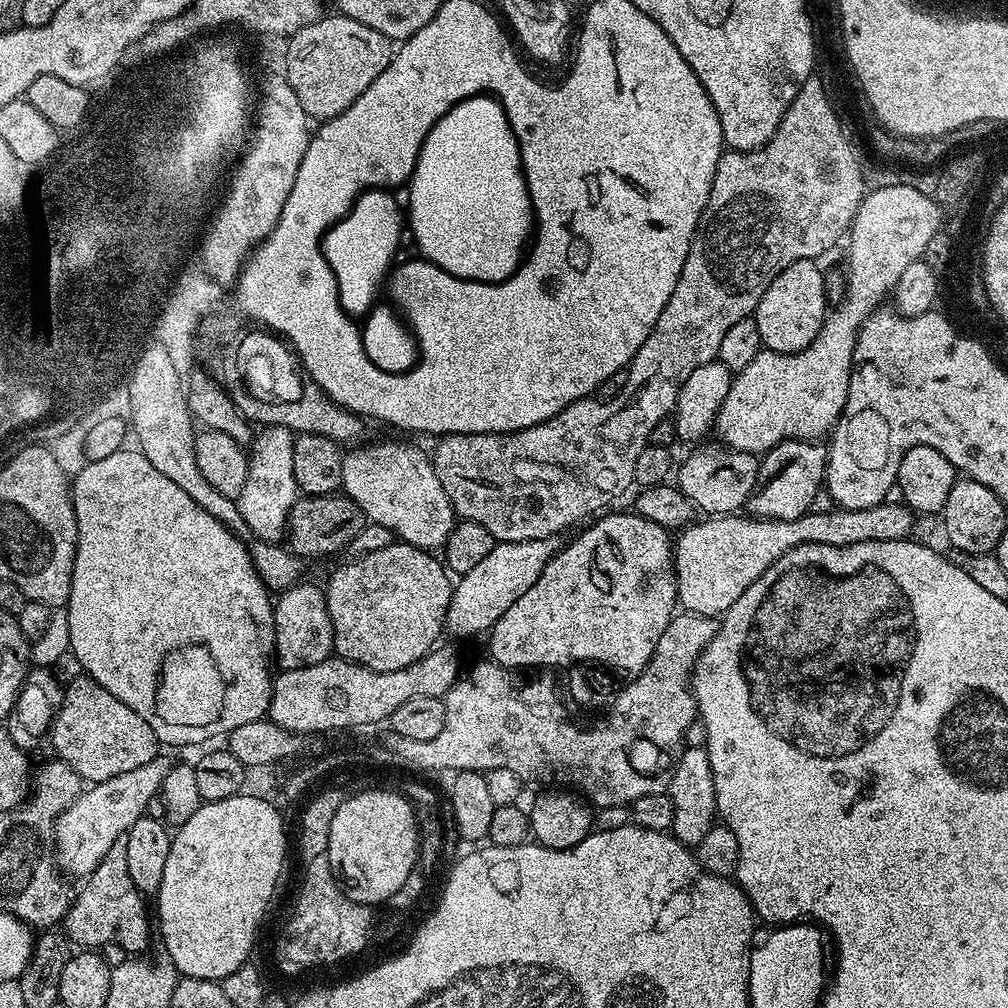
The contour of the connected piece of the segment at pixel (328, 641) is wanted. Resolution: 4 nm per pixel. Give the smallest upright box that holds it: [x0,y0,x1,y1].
[273,582,334,671]

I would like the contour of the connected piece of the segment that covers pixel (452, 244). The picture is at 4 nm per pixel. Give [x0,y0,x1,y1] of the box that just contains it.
[406,94,534,284]

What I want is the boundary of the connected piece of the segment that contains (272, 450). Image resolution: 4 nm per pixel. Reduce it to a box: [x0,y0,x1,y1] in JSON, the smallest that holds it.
[238,427,297,544]

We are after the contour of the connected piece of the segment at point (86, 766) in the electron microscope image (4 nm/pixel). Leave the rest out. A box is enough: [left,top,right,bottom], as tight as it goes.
[50,680,158,784]

